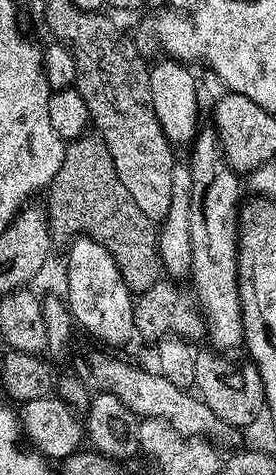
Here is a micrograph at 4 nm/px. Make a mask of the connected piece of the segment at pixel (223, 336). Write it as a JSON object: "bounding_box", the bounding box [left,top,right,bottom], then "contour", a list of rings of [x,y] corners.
{"bounding_box":[189,125,244,352],"contour":[[[202,125],[196,131],[195,140],[191,144],[193,154],[189,157],[191,175],[193,176],[193,196],[189,212],[189,244],[193,244],[193,260],[189,275],[190,285],[205,323],[205,338],[216,351],[232,352],[244,345],[243,313],[241,312],[241,296],[239,295],[239,198],[240,177],[226,162],[220,146],[220,140],[214,127]]]}

